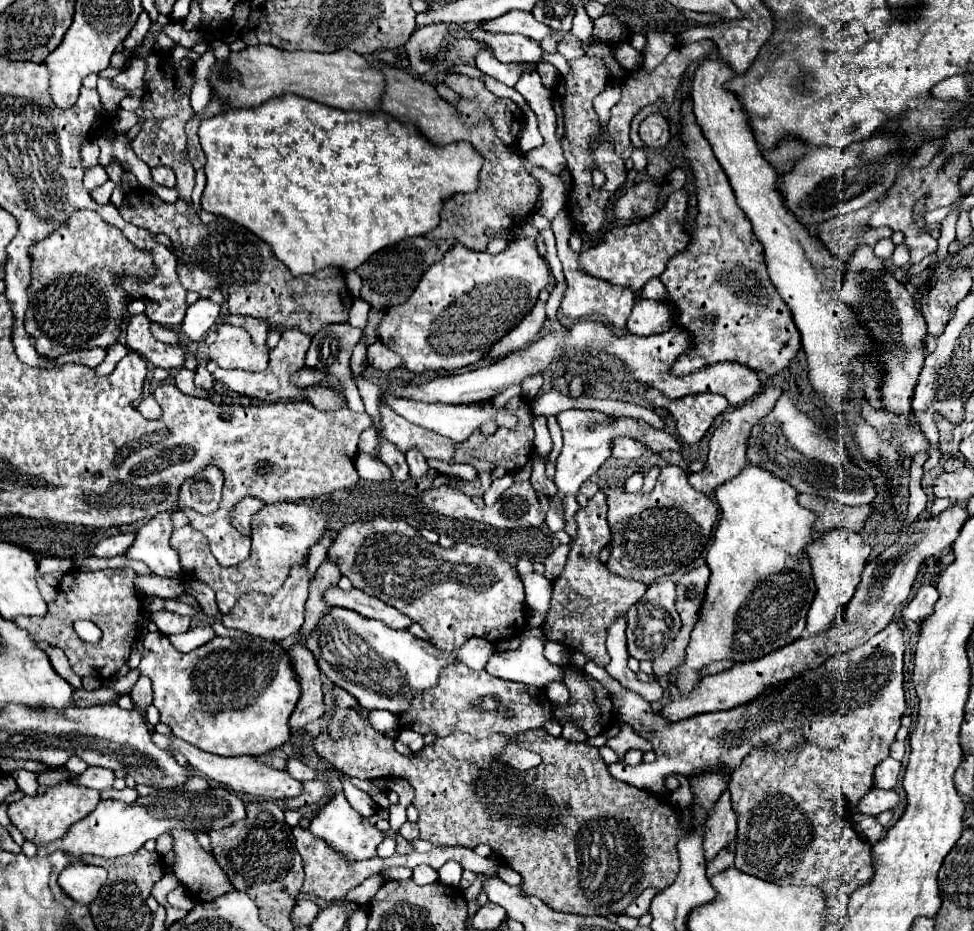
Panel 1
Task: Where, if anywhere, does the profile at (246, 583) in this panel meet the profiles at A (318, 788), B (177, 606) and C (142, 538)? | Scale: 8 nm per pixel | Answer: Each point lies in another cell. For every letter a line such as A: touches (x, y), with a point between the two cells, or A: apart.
A: apart
B: apart
C: touches (177, 553)

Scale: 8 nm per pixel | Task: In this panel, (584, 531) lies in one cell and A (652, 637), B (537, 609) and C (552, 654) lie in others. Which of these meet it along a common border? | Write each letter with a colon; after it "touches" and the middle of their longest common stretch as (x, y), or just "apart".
A: touches (637, 601)
B: touches (549, 605)
C: touches (561, 643)

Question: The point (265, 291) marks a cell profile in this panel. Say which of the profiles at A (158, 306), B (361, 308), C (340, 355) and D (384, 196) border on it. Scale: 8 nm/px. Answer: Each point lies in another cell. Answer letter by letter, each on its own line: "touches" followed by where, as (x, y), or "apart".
A: touches (177, 271)
B: touches (349, 311)
C: touches (328, 324)
D: touches (270, 247)

